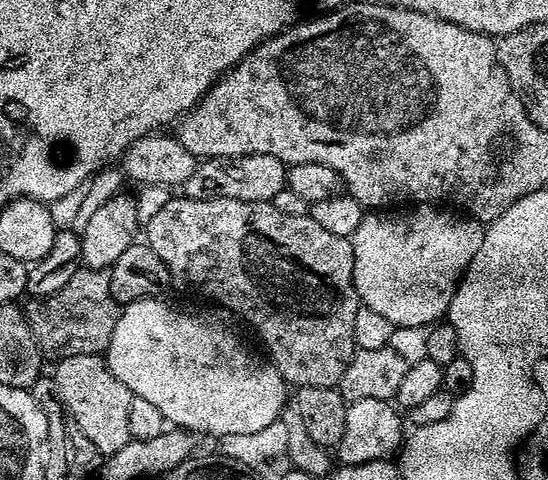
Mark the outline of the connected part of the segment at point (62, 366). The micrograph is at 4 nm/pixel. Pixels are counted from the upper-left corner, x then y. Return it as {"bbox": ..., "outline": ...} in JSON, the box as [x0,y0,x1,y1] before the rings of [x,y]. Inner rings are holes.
{"bbox":[55,354,133,457],"outline":[[[74,354],[62,356],[55,361],[56,397],[62,402],[65,413],[76,428],[101,452],[101,457],[114,455],[132,439],[130,434],[130,402],[133,394],[108,369],[103,355]]]}

